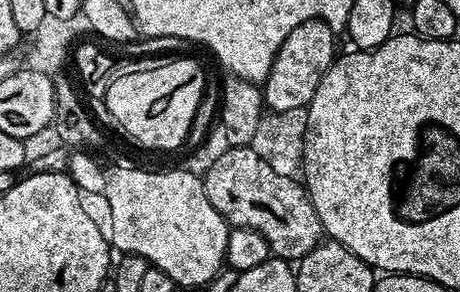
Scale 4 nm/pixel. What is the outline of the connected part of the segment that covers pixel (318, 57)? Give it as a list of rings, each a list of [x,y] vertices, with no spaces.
[[[321,18],[306,20],[282,40],[282,48],[274,56],[274,64],[270,68],[267,78],[262,83],[264,91],[264,105],[269,111],[278,113],[290,109],[303,111],[312,101],[314,92],[318,92],[318,84],[322,76],[331,68],[338,57],[336,50],[337,31],[330,28]]]

